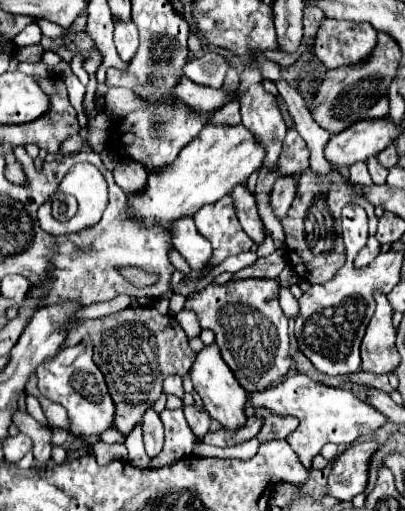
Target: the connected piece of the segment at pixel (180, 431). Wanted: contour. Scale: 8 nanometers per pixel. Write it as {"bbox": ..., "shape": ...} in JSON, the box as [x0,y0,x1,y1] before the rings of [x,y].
{"bbox":[149,408,197,469],"shape":[[[182,408],[175,410],[165,409],[160,414],[160,419],[165,428],[164,446],[156,457],[151,459],[149,469],[161,468],[171,465],[183,457],[189,457],[197,437],[187,427],[187,421]]]}

